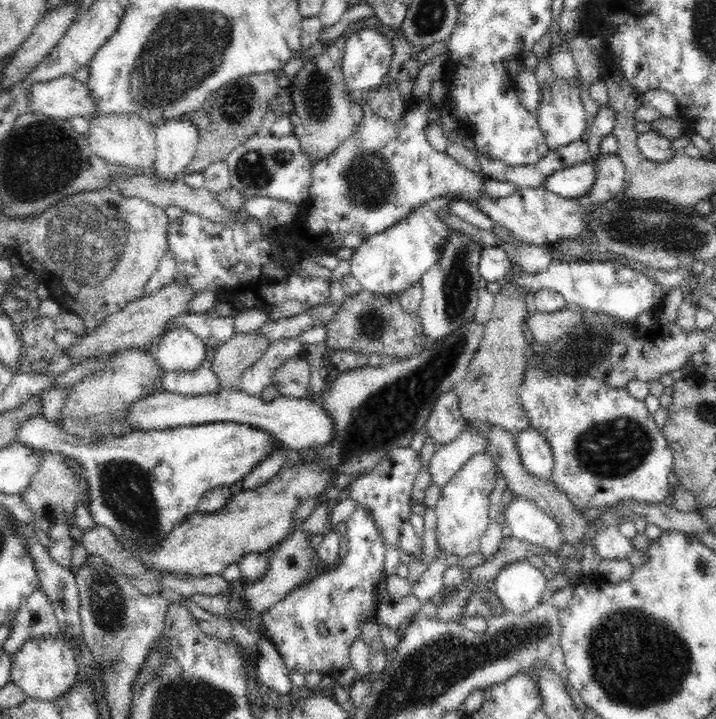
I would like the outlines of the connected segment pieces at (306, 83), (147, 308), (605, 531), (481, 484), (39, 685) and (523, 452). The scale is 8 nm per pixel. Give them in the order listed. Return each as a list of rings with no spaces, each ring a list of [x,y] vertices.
[[[348,34],[341,35],[331,41],[324,52],[304,62],[288,86],[293,106],[289,114],[291,132],[299,140],[302,152],[314,164],[332,154],[345,138],[354,134],[363,117],[364,108],[360,105],[360,99],[352,101],[346,79],[342,75],[342,56],[346,40]]]
[[[172,280],[170,284],[166,284],[164,288],[152,292],[150,296],[140,297],[139,299],[129,302],[122,310],[116,314],[110,314],[96,330],[85,333],[65,352],[75,364],[80,364],[88,358],[100,358],[104,354],[113,354],[122,349],[129,348],[145,348],[160,337],[166,326],[180,314],[187,312],[188,303],[194,298],[193,292],[187,288],[187,284],[183,284],[181,280]]]
[[[618,526],[602,527],[598,531],[589,529],[584,535],[602,560],[628,559],[628,553],[635,550],[632,541],[620,533]]]
[[[474,454],[460,470],[441,487],[441,495],[435,504],[436,532],[440,552],[446,555],[470,556],[480,552],[480,538],[488,528],[490,494],[496,486],[495,462],[489,454]]]
[[[58,633],[56,637],[27,640],[13,655],[11,680],[26,696],[36,701],[50,703],[60,701],[78,681],[78,664],[63,633]]]
[[[530,427],[516,433],[516,447],[528,473],[542,479],[552,479],[554,456],[548,439]]]

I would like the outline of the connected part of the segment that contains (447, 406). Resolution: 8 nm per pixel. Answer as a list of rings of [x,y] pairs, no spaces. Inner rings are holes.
[[[452,389],[436,399],[430,416],[425,422],[424,432],[434,438],[435,446],[439,447],[452,442],[467,425],[460,411],[460,399]]]

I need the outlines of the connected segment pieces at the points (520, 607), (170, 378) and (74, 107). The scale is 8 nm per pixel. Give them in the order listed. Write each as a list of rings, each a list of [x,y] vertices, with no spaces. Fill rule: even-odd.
[[[526,559],[507,564],[494,579],[495,593],[501,604],[514,614],[532,610],[547,587],[543,572]]]
[[[206,346],[206,360],[192,372],[168,372],[160,366],[162,390],[182,396],[200,396],[221,389],[219,380],[212,370],[215,350]]]
[[[72,76],[34,83],[27,99],[28,112],[56,119],[89,118],[95,107],[87,82],[80,82]]]

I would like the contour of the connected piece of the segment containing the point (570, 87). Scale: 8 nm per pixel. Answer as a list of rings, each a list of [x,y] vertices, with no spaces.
[[[580,76],[570,80],[556,77],[552,82],[541,88],[542,99],[536,113],[549,150],[558,150],[582,137],[587,128],[586,113],[580,99]]]

